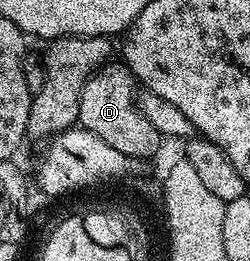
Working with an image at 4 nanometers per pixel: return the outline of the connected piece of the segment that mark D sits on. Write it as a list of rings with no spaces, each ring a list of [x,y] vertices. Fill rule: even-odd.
[[[111,60],[100,66],[85,84],[85,92],[81,92],[78,125],[93,132],[93,136],[101,136],[109,148],[117,148],[117,152],[136,160],[153,157],[161,143],[157,128],[153,128],[153,124],[149,124],[139,110],[135,75],[119,60]]]

